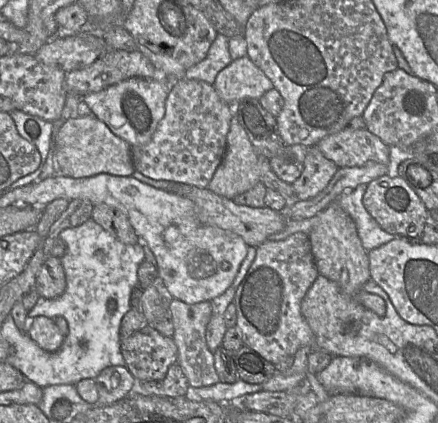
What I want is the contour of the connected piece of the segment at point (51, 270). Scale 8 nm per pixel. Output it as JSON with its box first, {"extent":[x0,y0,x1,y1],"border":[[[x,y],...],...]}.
{"extent":[35,255,66,299],"border":[[[49,255],[40,267],[35,283],[35,291],[39,297],[55,299],[66,289],[64,270],[60,259]]]}

